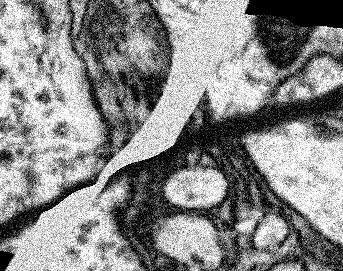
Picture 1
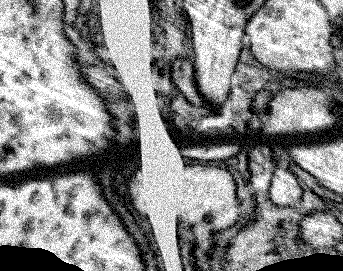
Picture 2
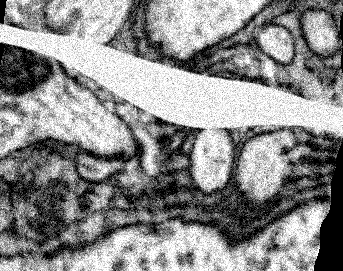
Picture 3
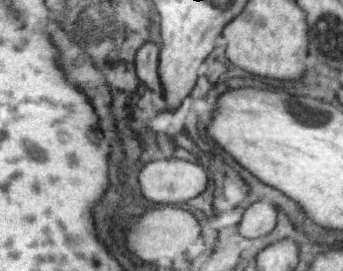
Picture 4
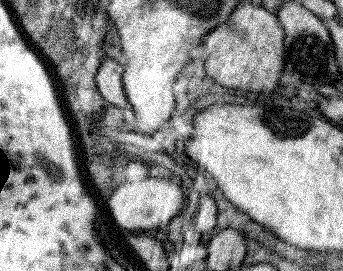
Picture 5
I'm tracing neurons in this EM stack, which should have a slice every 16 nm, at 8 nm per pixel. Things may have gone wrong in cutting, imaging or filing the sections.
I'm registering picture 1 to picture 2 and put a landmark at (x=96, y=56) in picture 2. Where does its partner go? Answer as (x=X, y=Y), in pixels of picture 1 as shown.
(x=100, y=69)

